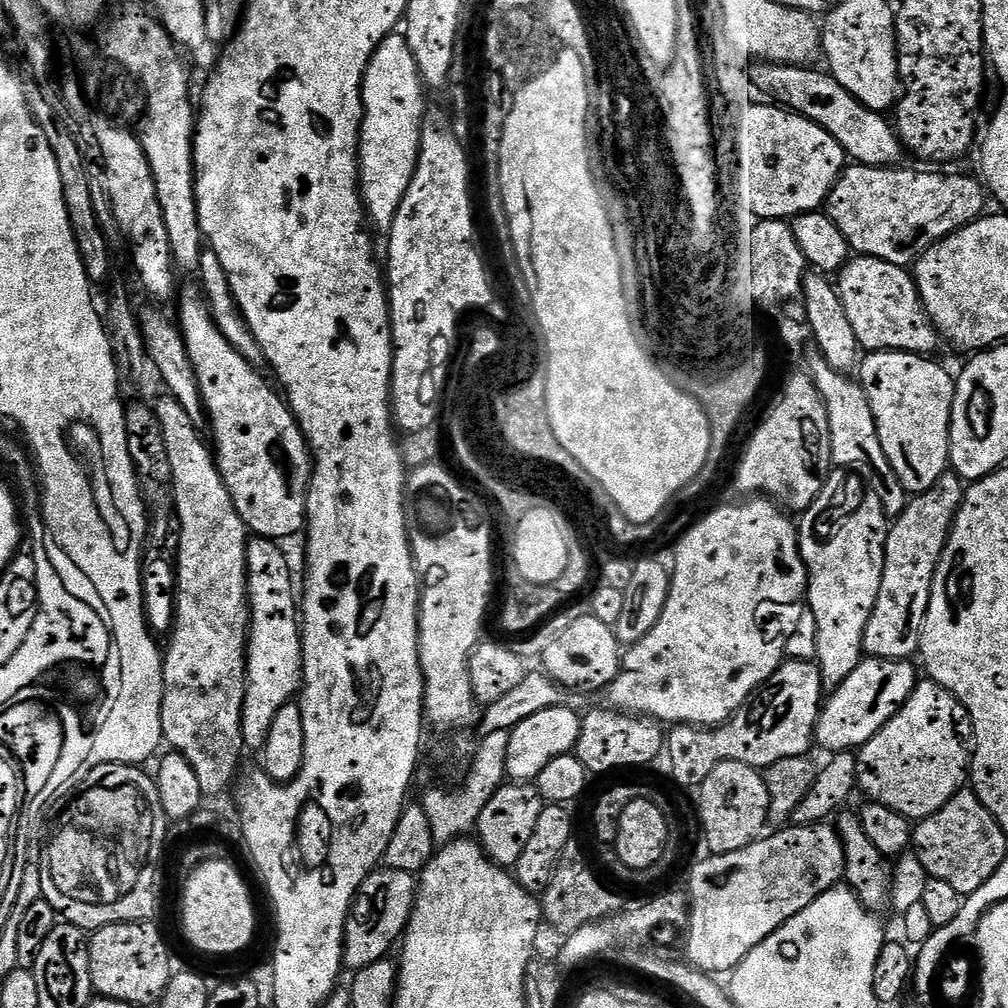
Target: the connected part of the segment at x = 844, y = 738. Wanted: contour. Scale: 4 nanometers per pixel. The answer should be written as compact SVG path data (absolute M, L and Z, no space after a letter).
M861 659L854 674L850 674L850 678L823 701L816 723L815 743L819 747L821 744L828 754L863 748L874 734L882 730L882 726L886 726L886 722L890 722L890 718L894 718L917 683L916 668L908 660Z

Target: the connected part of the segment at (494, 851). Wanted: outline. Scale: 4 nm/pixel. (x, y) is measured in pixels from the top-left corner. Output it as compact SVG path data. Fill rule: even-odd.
M508 782L497 790L483 807L474 829L480 847L493 864L505 870L515 869L518 858L522 858L522 849L526 842L530 842L530 834L534 834L534 825L538 823L544 806L544 800L531 783Z

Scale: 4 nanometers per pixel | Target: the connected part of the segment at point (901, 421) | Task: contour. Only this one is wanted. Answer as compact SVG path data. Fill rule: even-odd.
M870 352L858 365L858 383L868 395L878 438L894 474L910 494L930 490L949 471L948 431L956 393L953 373L914 352Z

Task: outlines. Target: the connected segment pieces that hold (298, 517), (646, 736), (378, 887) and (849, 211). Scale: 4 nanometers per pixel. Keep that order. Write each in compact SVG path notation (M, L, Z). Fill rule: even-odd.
M193 286L179 293L178 301L180 300L180 320L178 319L178 327L180 335L184 338L184 345L190 356L190 362L194 368L194 374L198 378L198 386L200 393L204 399L206 409L206 420L212 424L212 440L214 445L214 459L216 468L220 472L222 482L226 486L226 490L230 494L230 498L234 502L234 506L238 510L238 514L242 518L242 522L247 526L249 533L253 537L267 540L269 542L281 542L280 540L288 540L291 536L296 536L305 531L306 521L308 518L308 490L312 486L312 473L314 471L314 453L308 446L308 439L304 436L304 431L300 429L300 423L293 416L291 408L288 407L285 397L281 395L275 387L271 388L266 381L260 377L261 373L253 368L252 364L246 362L244 358L232 346L230 342L226 342L226 338L222 338L222 334L218 330L215 321L212 320L212 311L208 309L208 301L202 295L199 287Z
M607 706L584 712L580 721L580 737L574 754L589 773L612 772L615 768L640 768L661 759L666 748L666 732L657 721L643 716L630 716Z
M381 867L364 879L344 927L344 968L359 970L389 955L392 943L403 937L416 905L418 880L402 870Z
M849 163L837 178L832 193L828 195L826 211L838 226L838 230L842 230L853 253L882 258L891 264L912 266L920 253L985 215L986 189L975 175L939 176L936 172L911 172L910 169L902 167L875 168L872 165Z

